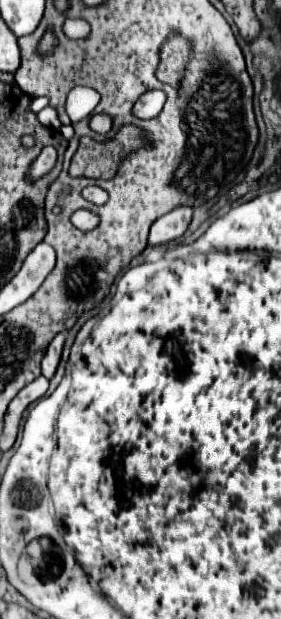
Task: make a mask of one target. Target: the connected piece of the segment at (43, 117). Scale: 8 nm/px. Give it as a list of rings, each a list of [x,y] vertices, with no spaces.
[[[53,106],[43,108],[37,116],[39,116],[39,120],[41,120],[45,126],[51,126],[51,128],[55,128],[55,130],[61,128],[61,122],[59,122],[59,116],[57,116],[57,110],[53,110]]]

